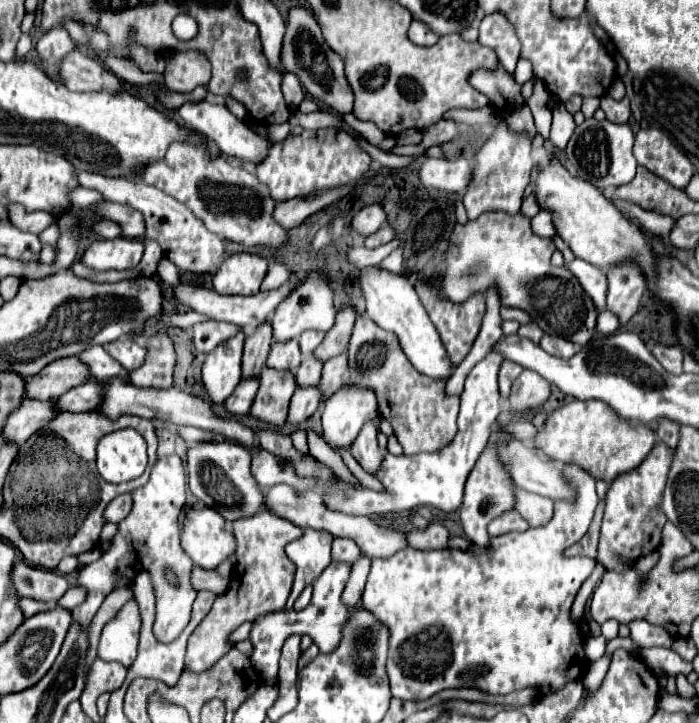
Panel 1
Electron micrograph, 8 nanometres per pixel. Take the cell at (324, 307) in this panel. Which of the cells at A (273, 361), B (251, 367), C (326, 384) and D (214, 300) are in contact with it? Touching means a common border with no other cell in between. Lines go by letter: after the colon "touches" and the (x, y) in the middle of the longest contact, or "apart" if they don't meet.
A: touches (286, 340)
B: touches (271, 330)
C: apart
D: touches (287, 297)

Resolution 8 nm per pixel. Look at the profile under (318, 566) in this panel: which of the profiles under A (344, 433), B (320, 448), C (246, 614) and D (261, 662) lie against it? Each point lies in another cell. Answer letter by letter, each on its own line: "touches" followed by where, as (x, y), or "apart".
A: apart
B: apart
C: touches (293, 564)
D: touches (322, 572)

